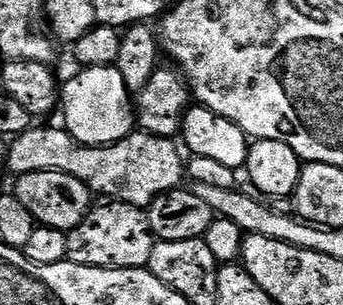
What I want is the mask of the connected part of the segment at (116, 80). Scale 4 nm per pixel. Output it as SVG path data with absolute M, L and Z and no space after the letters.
M114 65L109 67L80 68L76 77L71 77L61 89L62 124L73 139L83 145L112 145L125 139L136 128L137 118L133 112L133 94L126 89L121 73Z

